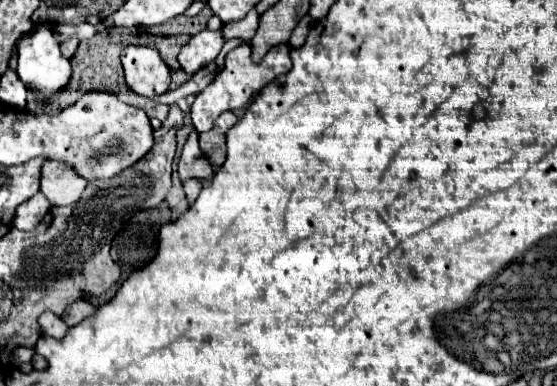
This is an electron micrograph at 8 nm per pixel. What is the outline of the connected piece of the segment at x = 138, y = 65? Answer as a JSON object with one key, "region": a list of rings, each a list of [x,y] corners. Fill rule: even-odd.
{"region":[[[125,47],[121,53],[127,85],[143,97],[155,99],[169,89],[171,71],[151,47]]]}

